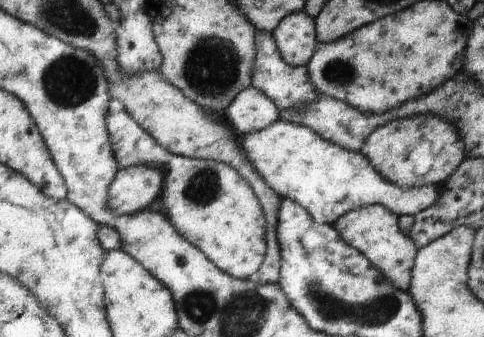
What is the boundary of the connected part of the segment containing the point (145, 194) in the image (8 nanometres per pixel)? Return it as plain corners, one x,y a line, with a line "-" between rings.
145,165
120,167
109,185
107,206
116,215
143,210
160,196
162,182
163,175
157,168

